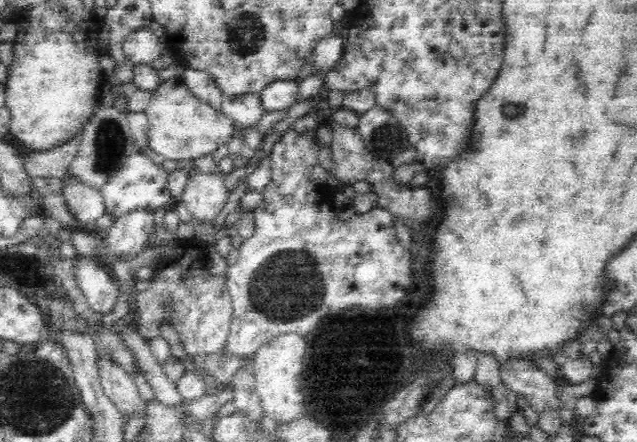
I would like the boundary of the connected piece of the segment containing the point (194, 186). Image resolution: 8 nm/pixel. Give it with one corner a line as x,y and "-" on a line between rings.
193,171
181,191
181,201
193,217
201,221
211,221
223,209
228,191
223,174

